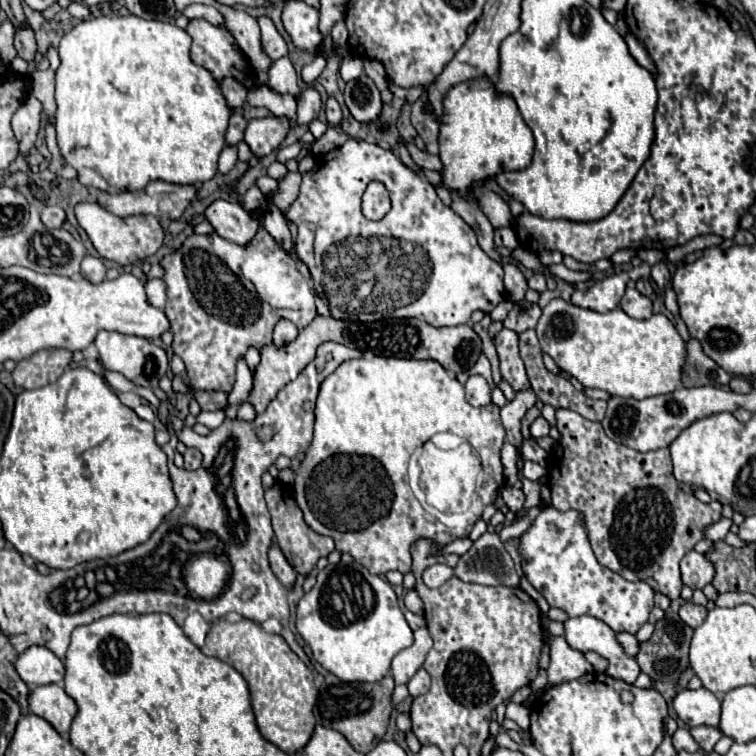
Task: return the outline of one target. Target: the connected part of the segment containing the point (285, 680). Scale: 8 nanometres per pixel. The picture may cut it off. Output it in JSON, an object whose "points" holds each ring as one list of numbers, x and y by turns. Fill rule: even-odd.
{"points":[[220,619,210,625,202,651,210,657,226,661,242,673,250,685,256,725,264,739,272,741,288,755,294,755,308,743,314,731,314,715,308,701,308,693,314,689,314,677,300,657,288,647,282,635,266,633,250,619,242,619,238,623]]}

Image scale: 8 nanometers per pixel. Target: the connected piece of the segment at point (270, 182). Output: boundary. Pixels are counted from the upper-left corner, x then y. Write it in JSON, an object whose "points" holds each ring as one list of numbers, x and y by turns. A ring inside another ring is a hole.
{"points":[[266,175,266,177,260,177,256,185,260,187,260,191,262,191,266,197,270,197,270,195,274,195,274,193,278,191,278,181,272,179,272,177,268,177,268,175]]}

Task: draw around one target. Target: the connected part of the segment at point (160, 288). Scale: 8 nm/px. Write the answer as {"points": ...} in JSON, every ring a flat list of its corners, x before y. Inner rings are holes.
{"points":[[152,279,146,283,146,295,148,295,148,301,150,305,158,307,158,309,164,309,164,303,166,303,166,285,162,279]]}

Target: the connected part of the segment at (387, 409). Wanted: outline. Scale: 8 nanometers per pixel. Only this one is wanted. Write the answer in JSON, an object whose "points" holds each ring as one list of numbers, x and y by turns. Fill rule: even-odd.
{"points":[[364,351,361,358,344,361,320,385,316,401,314,441,310,443,304,461,296,471,296,501,304,513,304,521,316,533,332,537,338,551,350,553,356,563,364,565,374,575,384,575,390,569,408,573,412,567,410,547,416,541,430,539,438,545,444,545,455,539,468,537,486,505,494,503,498,489,506,485,500,463,504,437,506,431,500,421,500,409,494,403,474,409,464,399,464,387,456,377,450,377,440,363,432,359,418,361,384,357],[428,441,432,441,440,449,456,449,462,443,468,443,472,447,472,455,480,461,482,471,476,477,472,505,466,511,442,513,436,507,428,505,426,493,420,487,420,455,424,443]]}

